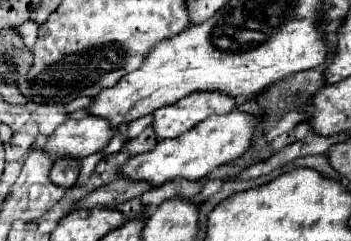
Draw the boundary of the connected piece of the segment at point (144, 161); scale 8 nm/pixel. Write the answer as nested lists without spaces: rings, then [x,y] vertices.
[[[238,109],[232,113],[226,113],[226,115],[210,115],[208,119],[204,119],[190,131],[186,131],[184,135],[180,135],[176,139],[160,141],[152,151],[148,151],[148,155],[138,155],[136,159],[130,159],[124,165],[124,177],[146,179],[148,183],[152,183],[156,187],[166,181],[172,181],[176,177],[190,179],[190,181],[206,177],[218,165],[236,161],[252,147],[252,137],[254,137],[260,121],[262,121],[262,117],[244,113]]]

